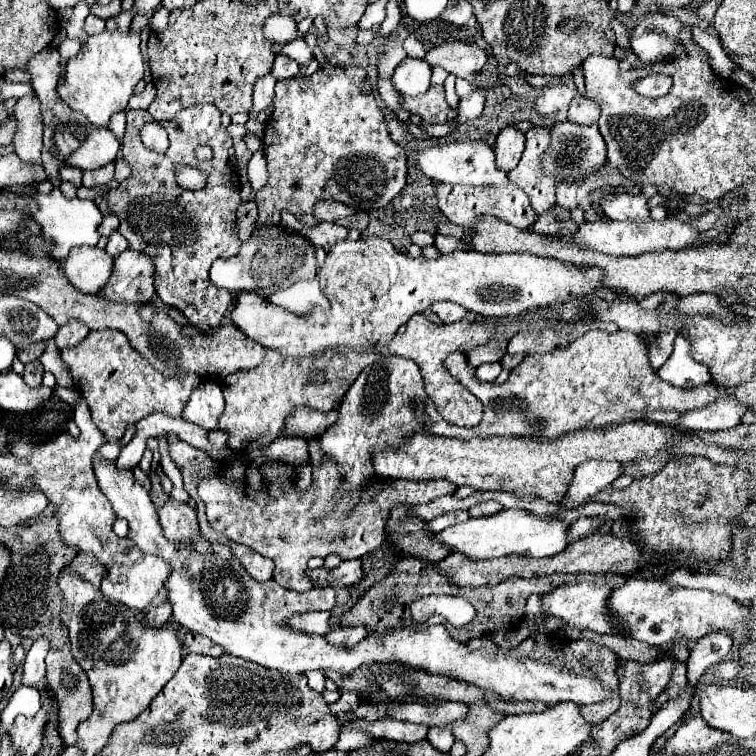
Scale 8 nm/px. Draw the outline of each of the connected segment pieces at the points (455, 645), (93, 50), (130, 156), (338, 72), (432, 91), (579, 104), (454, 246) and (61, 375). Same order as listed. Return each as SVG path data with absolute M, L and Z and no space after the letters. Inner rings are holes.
M99 453L93 457L93 469L103 495L111 501L117 517L129 521L129 539L139 545L143 553L157 553L173 565L173 573L167 579L169 601L173 603L173 619L193 633L209 637L221 645L227 653L243 657L267 669L279 669L289 673L305 673L311 669L331 669L341 675L353 673L363 663L389 663L399 661L413 669L423 669L431 675L445 675L449 679L473 683L485 691L495 691L503 699L517 701L541 701L561 703L571 701L577 705L599 703L611 699L611 689L605 689L597 677L587 673L575 673L549 663L517 655L511 649L503 651L473 651L467 643L455 641L445 625L431 625L423 629L395 627L381 635L371 633L353 647L335 647L325 637L295 631L287 625L287 617L307 611L329 611L335 605L335 589L313 587L305 593L283 589L273 579L267 583L255 581L243 565L235 559L221 559L219 555L201 555L193 549L183 549L175 541L167 541L157 521L157 511L149 499L147 489L135 477L133 469L117 469L115 461L105 461Z
M103 31L91 35L77 57L71 57L65 65L65 81L57 87L59 97L73 109L83 113L93 125L105 127L109 117L127 109L127 101L133 95L135 85L143 79L143 57L139 49L139 33L129 31Z
M192 105L185 109L185 131L201 131L203 145L213 149L211 161L199 161L193 157L177 159L159 155L145 149L139 139L139 129L153 121L147 111L127 111L127 131L123 137L123 161L131 167L131 177L119 183L117 189L107 193L107 209L117 215L121 225L119 233L129 241L129 249L153 255L155 261L155 291L159 299L179 309L191 325L199 329L211 329L221 323L231 303L231 295L219 289L209 279L209 269L219 257L235 257L241 249L241 241L233 235L235 209L241 203L241 181L237 171L229 165L227 151L231 149L231 137L221 125L221 113L213 105ZM195 165L207 173L207 185L201 191L185 191L175 181L175 167Z
M329 67L329 69L317 69L311 77L307 79L285 79L285 81L277 81L275 87L275 99L273 99L273 115L269 117L269 121L265 123L265 135L263 135L263 153L267 159L267 171L269 171L269 181L263 189L257 191L255 203L259 209L259 219L257 225L279 225L281 221L281 211L289 211L293 213L297 219L301 219L307 226L317 225L317 221L313 217L313 205L321 199L331 199L331 201L339 201L347 207L353 207L355 211L373 211L373 209L381 209L385 207L403 187L405 187L405 179L407 179L407 157L403 147L399 147L395 141L391 141L389 133L387 133L387 123L385 117L381 113L381 109L377 107L377 101L371 93L365 93L361 89L361 85L365 83L365 69L361 67Z
M431 85L427 93L417 97L401 95L401 105L411 115L419 115L423 123L445 123L457 119L457 113L447 105L441 85Z
M575 99L569 107L569 121L577 125L593 125L599 119L599 105L589 99Z
M435 235L435 247L441 253L451 253L451 251L457 251L457 249L467 249L467 245L461 239L449 237L449 235Z
M49 339L49 341L47 341L45 353L41 355L41 363L43 363L45 371L51 371L51 373L55 375L57 385L73 389L73 379L71 379L71 375L67 373L65 363L63 363L63 359L59 357L59 349L57 349L57 345L55 345L55 341L53 341L53 339Z

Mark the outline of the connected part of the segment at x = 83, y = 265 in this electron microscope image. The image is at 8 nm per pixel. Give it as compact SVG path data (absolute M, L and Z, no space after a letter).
M77 247L59 267L79 291L97 295L111 277L113 259L99 247Z

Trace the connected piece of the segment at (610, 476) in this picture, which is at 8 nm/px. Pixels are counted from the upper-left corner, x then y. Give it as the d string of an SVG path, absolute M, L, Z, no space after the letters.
M597 459L583 461L575 469L575 477L569 485L567 495L573 501L583 503L585 497L599 493L601 489L611 485L619 475L623 475L623 465L619 465L617 461L597 461Z

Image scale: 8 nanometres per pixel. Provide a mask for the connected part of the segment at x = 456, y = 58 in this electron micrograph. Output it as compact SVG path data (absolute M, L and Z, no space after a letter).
M451 41L439 47L433 47L431 51L425 53L423 59L431 67L439 65L455 77L469 77L483 69L483 65L487 63L487 53L475 43Z

